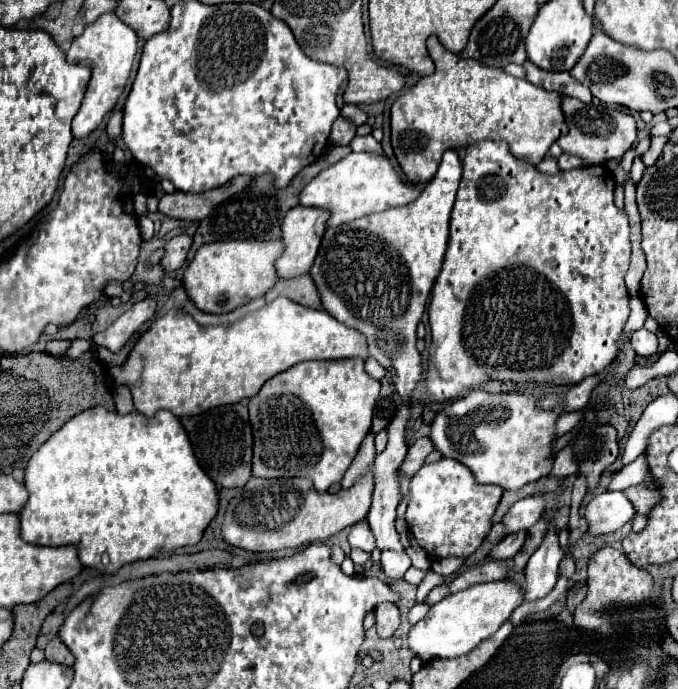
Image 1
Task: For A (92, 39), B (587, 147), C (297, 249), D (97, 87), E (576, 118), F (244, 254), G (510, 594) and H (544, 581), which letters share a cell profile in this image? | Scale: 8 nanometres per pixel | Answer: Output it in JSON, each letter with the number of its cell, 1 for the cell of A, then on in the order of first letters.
{"A":1,"B":2,"C":3,"D":1,"E":2,"F":4,"G":5,"H":6}

